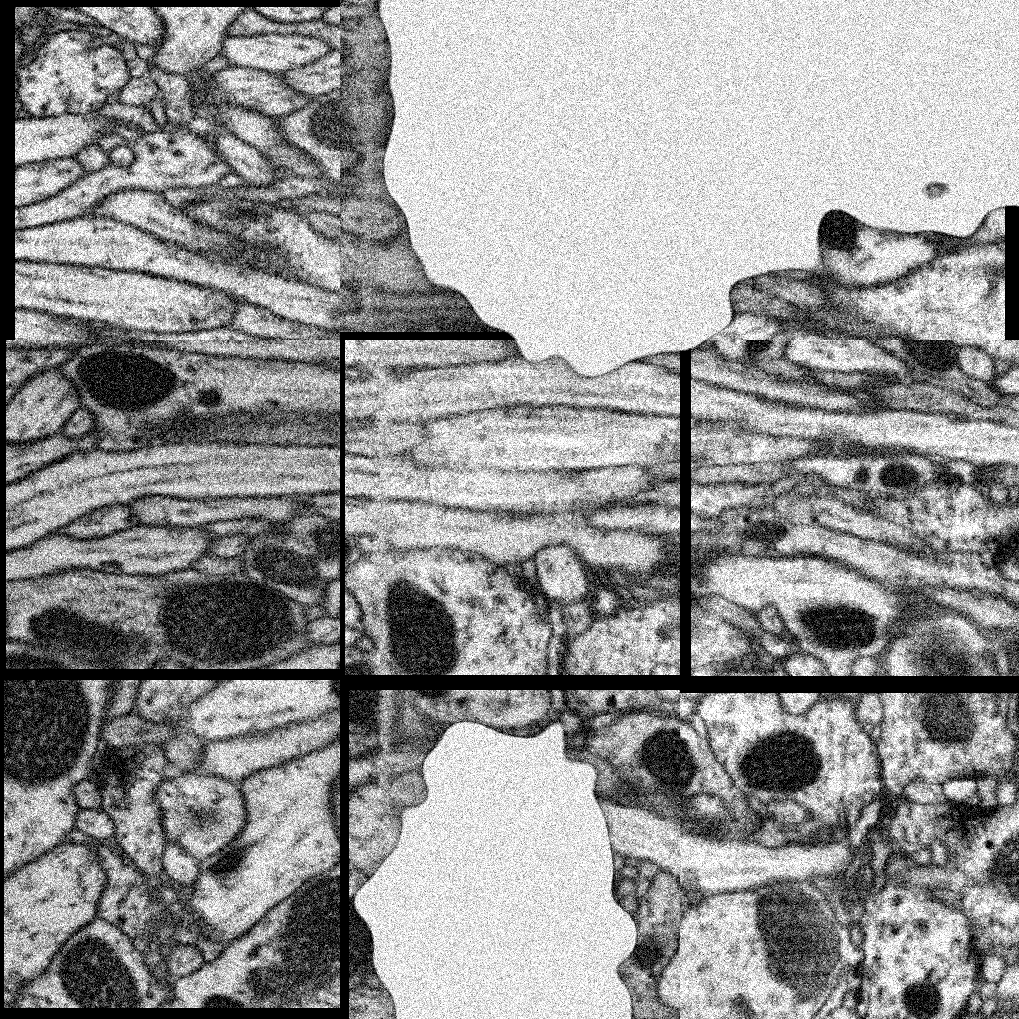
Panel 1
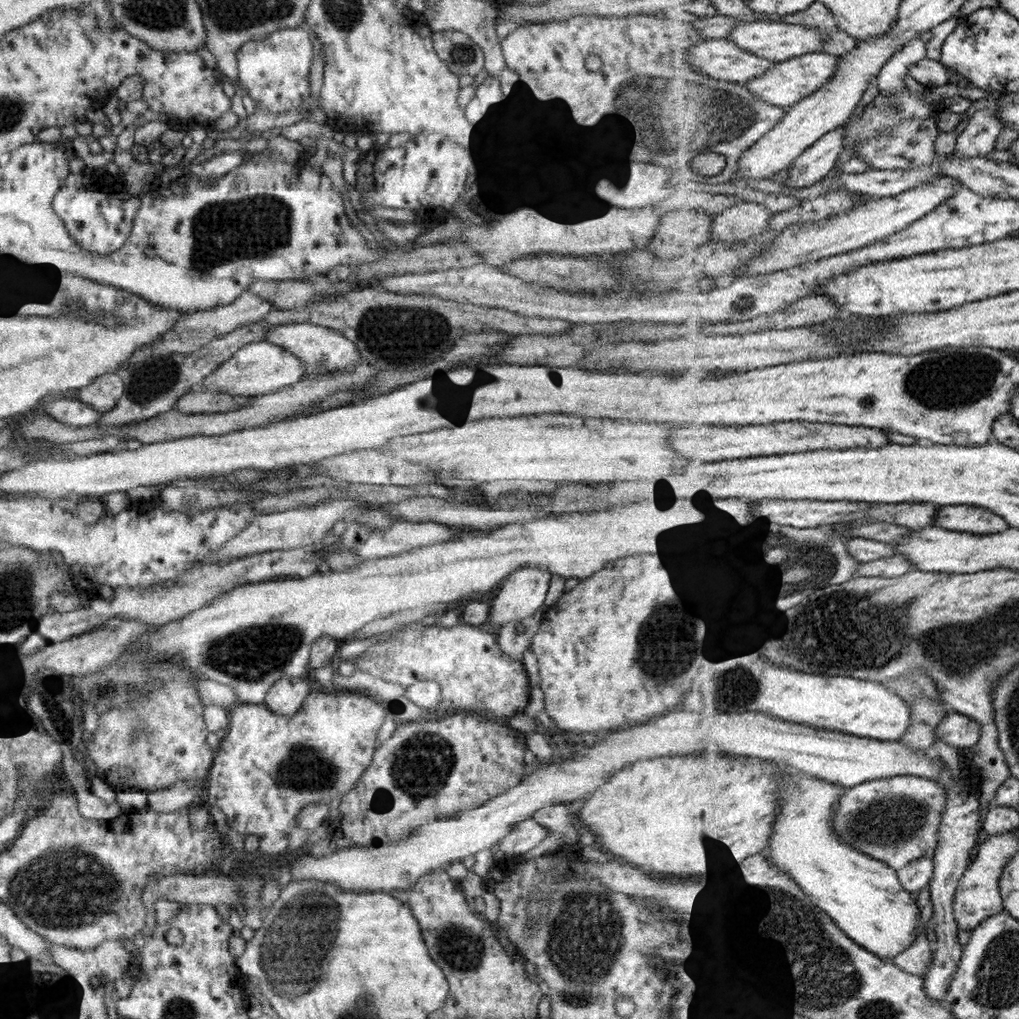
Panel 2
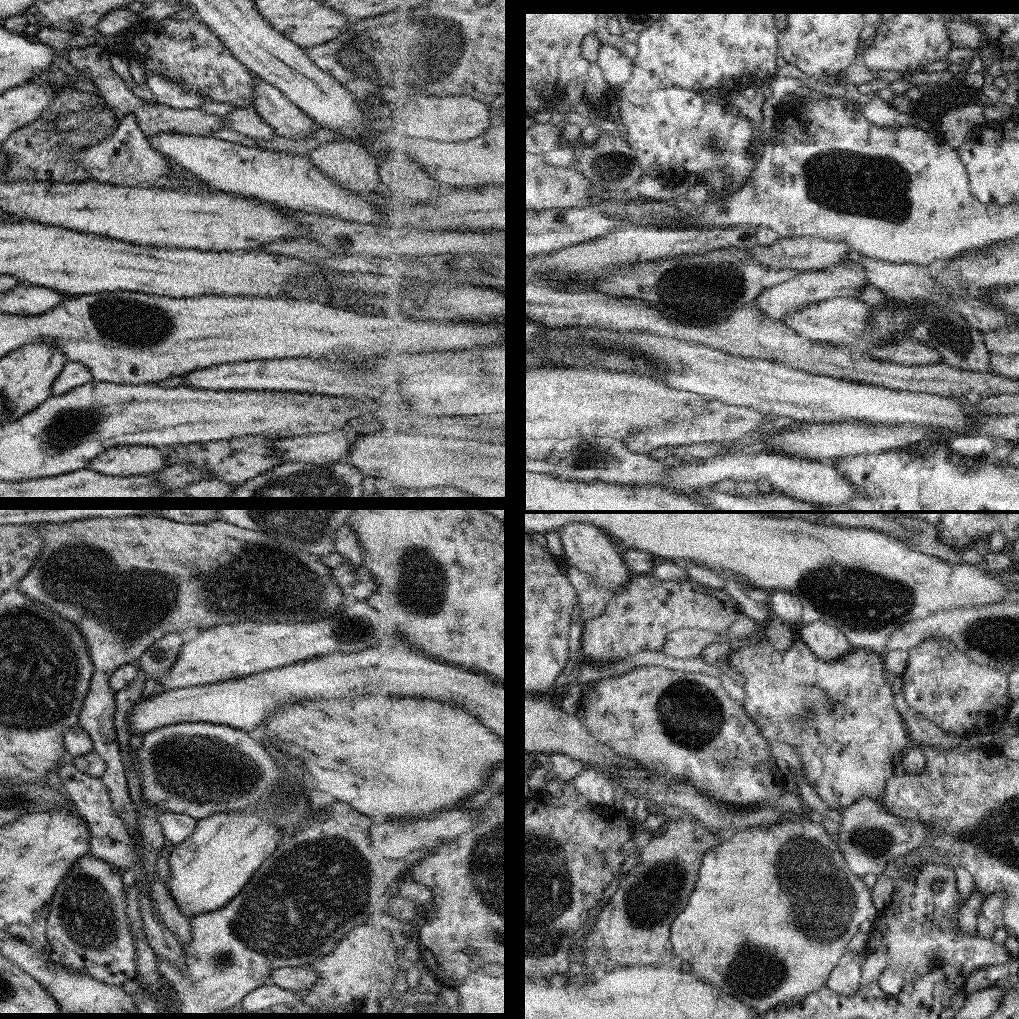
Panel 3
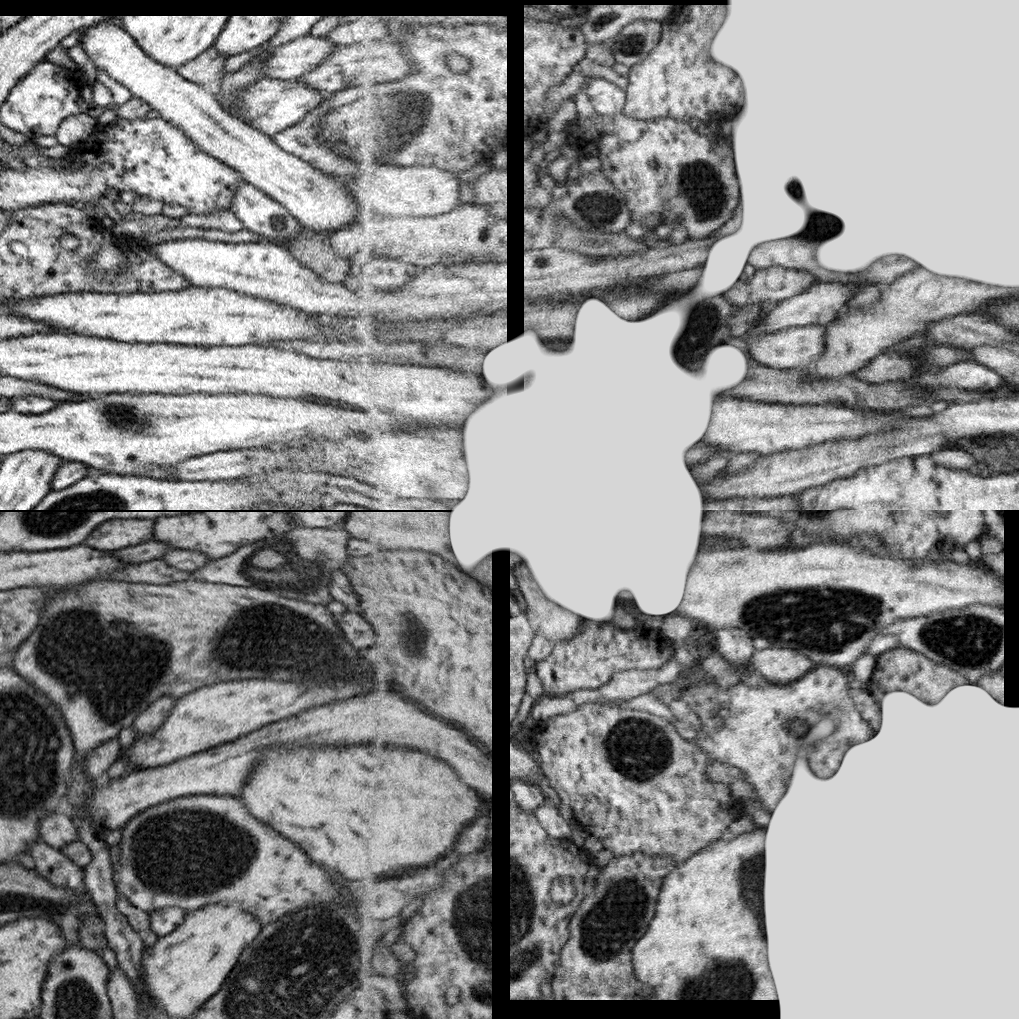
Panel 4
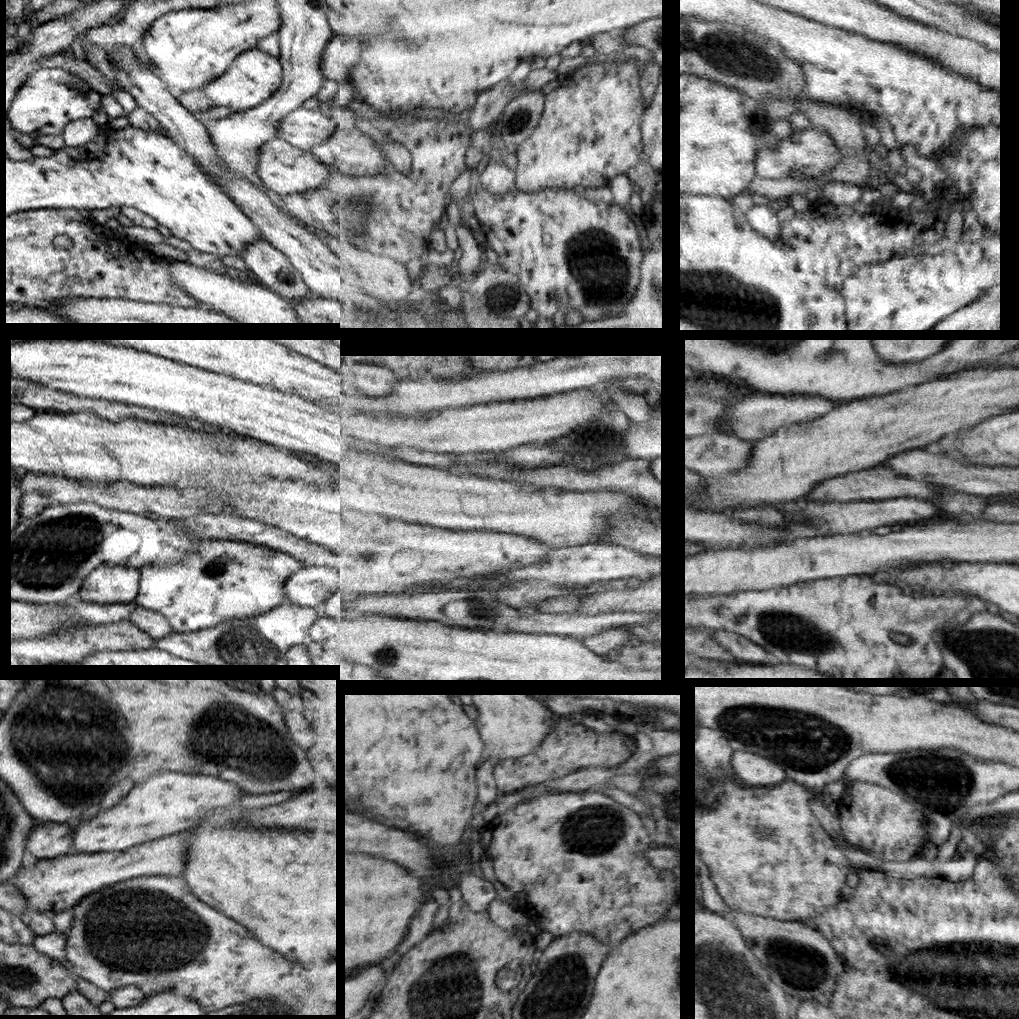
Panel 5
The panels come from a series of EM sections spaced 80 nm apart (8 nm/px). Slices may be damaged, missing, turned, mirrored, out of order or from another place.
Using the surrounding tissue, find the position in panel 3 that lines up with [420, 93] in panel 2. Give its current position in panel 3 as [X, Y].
[682, 51]

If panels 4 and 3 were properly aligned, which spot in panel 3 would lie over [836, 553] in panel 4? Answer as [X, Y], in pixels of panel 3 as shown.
[881, 539]

